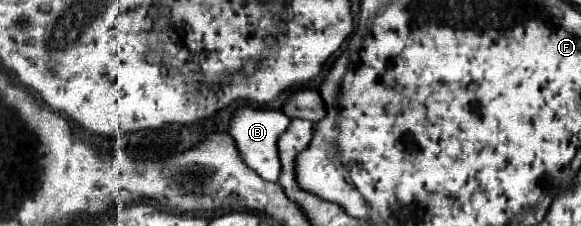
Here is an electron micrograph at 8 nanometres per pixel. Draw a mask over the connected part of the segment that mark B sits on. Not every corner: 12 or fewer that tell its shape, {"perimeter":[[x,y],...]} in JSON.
{"perimeter":[[240,108],[230,122],[244,162],[278,182],[278,138],[290,118]]}

